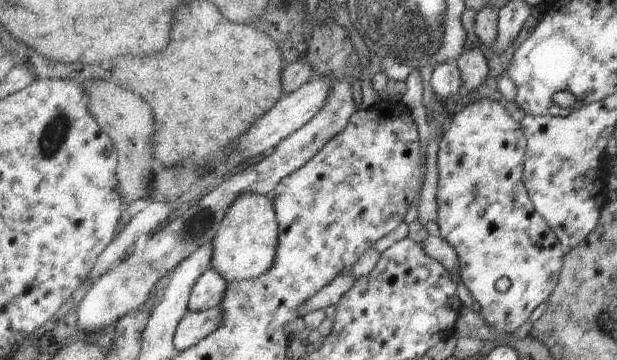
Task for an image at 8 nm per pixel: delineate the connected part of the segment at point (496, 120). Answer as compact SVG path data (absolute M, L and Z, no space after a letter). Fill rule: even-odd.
M491 99L475 100L473 103L467 104L461 111L450 113L445 131L441 141L439 141L439 149L437 149L437 194L435 203L437 204L437 229L441 239L445 239L453 250L460 265L457 265L457 272L460 273L459 283L469 291L469 295L473 301L479 305L478 315L485 321L488 327L495 327L496 332L504 332L510 334L517 327L523 325L529 319L531 312L543 301L549 298L549 295L555 288L557 277L562 265L561 255L564 248L560 246L551 229L545 224L545 221L539 216L539 213L531 206L531 201L527 196L522 181L523 157L525 154L525 139L521 133L519 123L515 123L507 111L504 109L502 102L491 101ZM501 277L509 280L509 288L507 291L497 291L495 283Z

